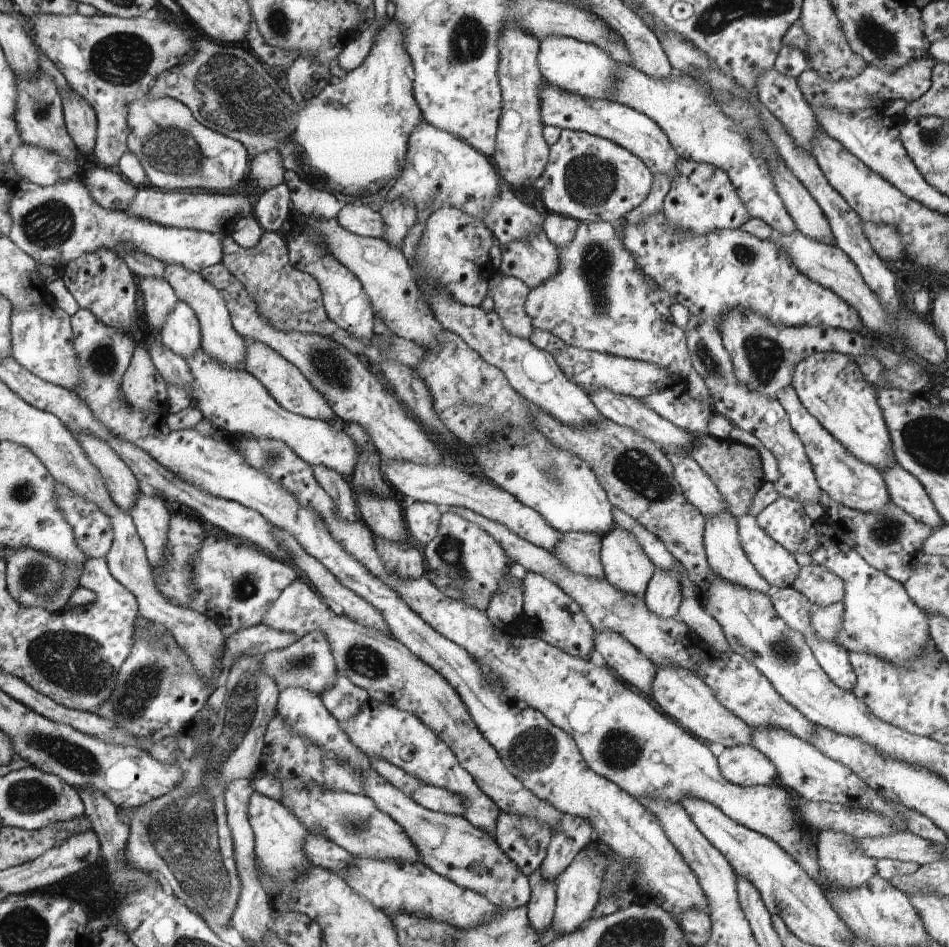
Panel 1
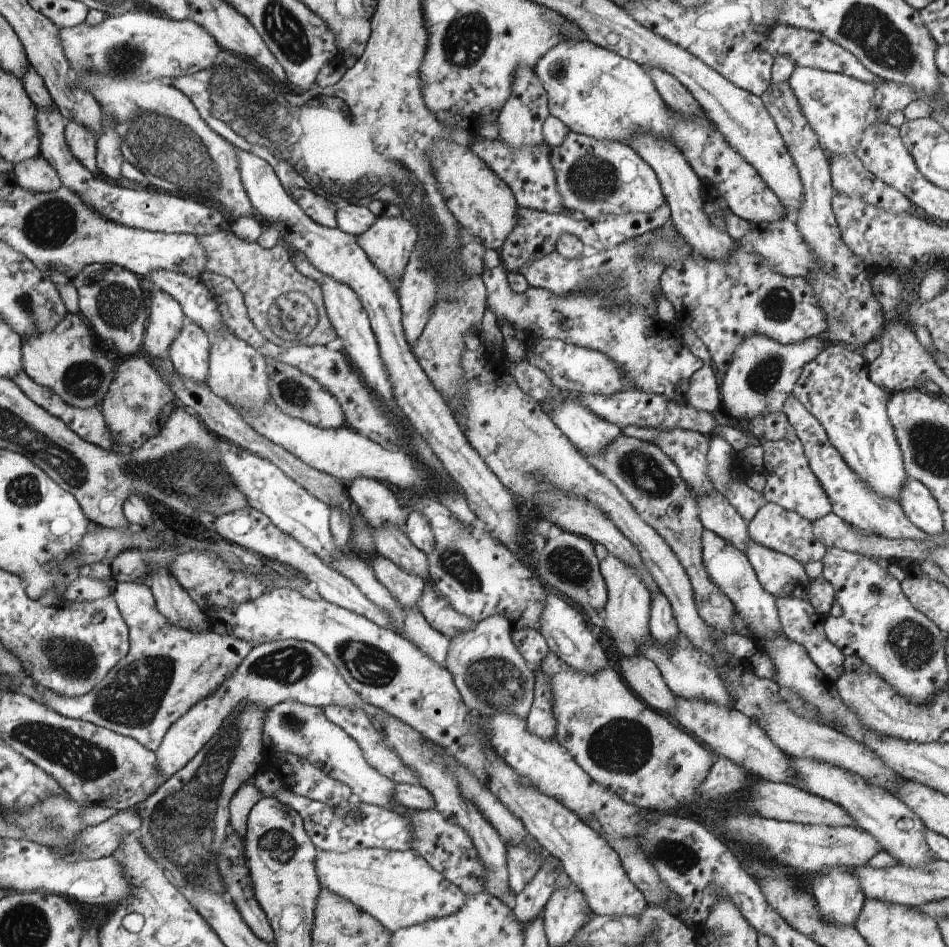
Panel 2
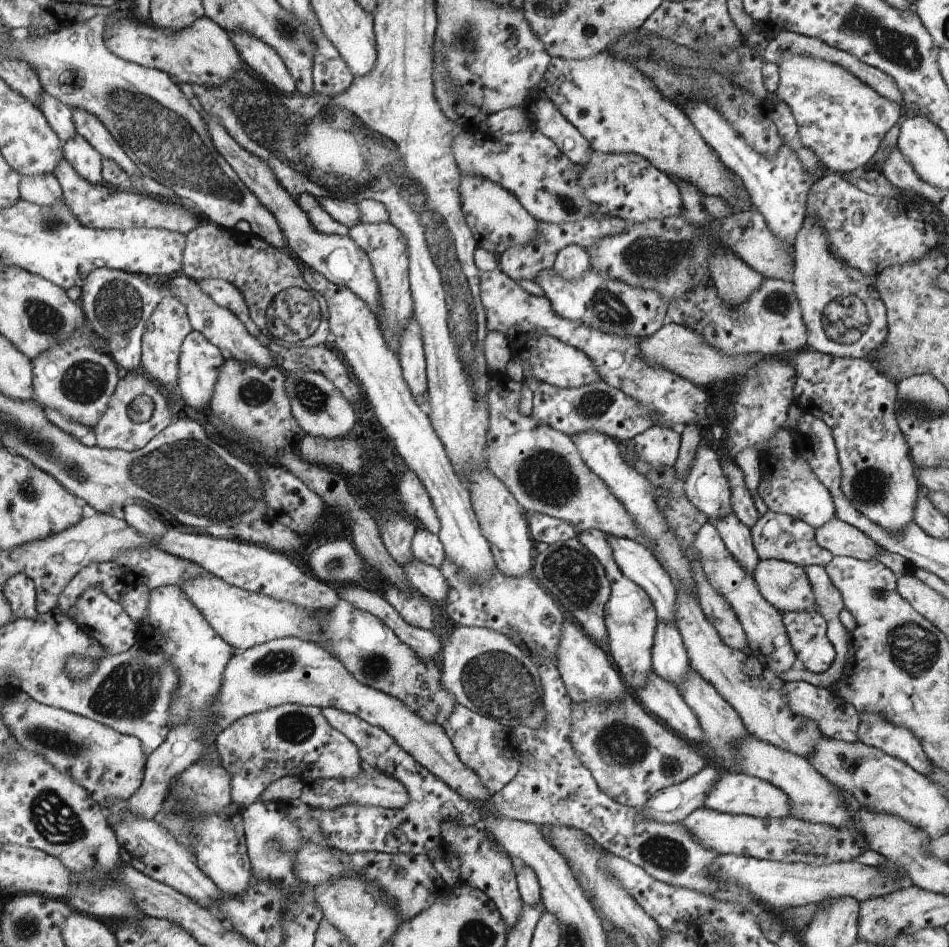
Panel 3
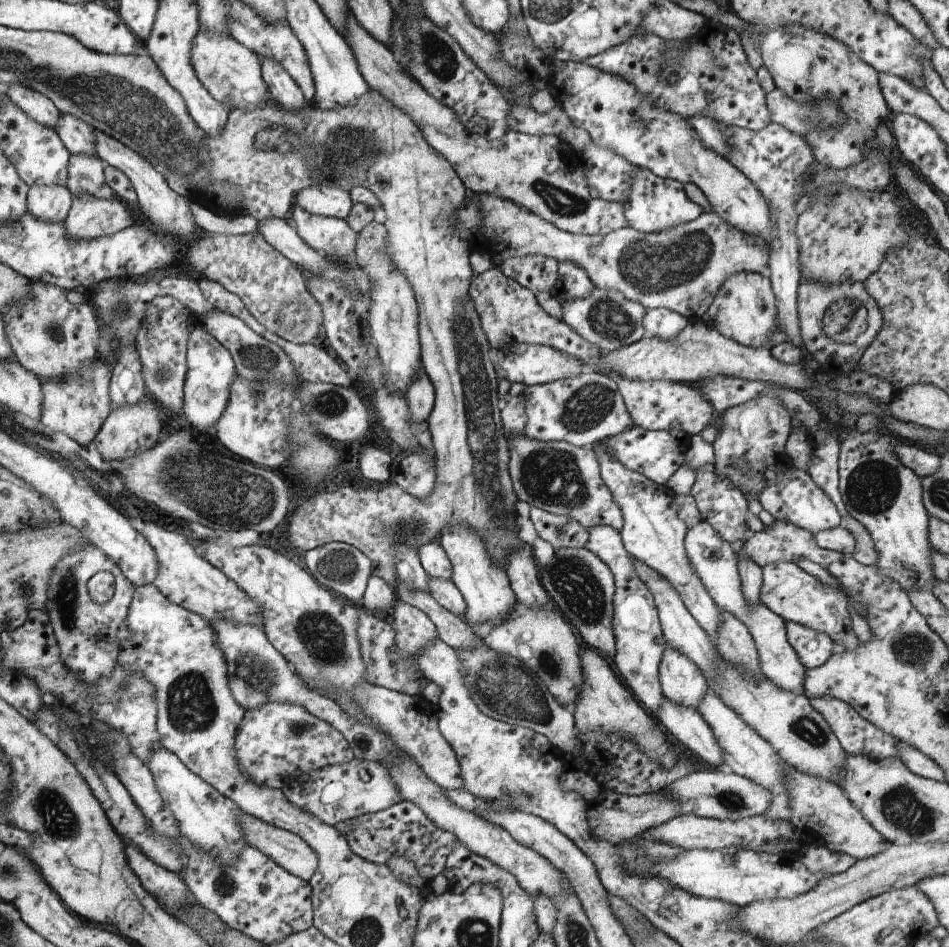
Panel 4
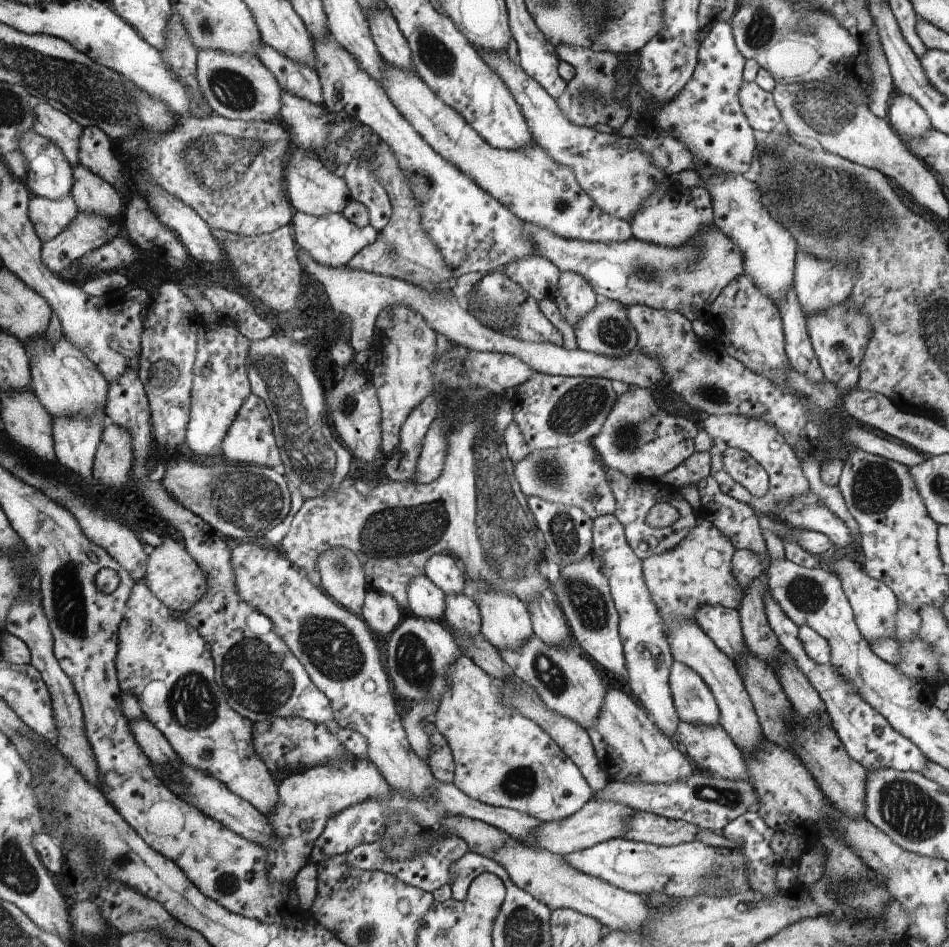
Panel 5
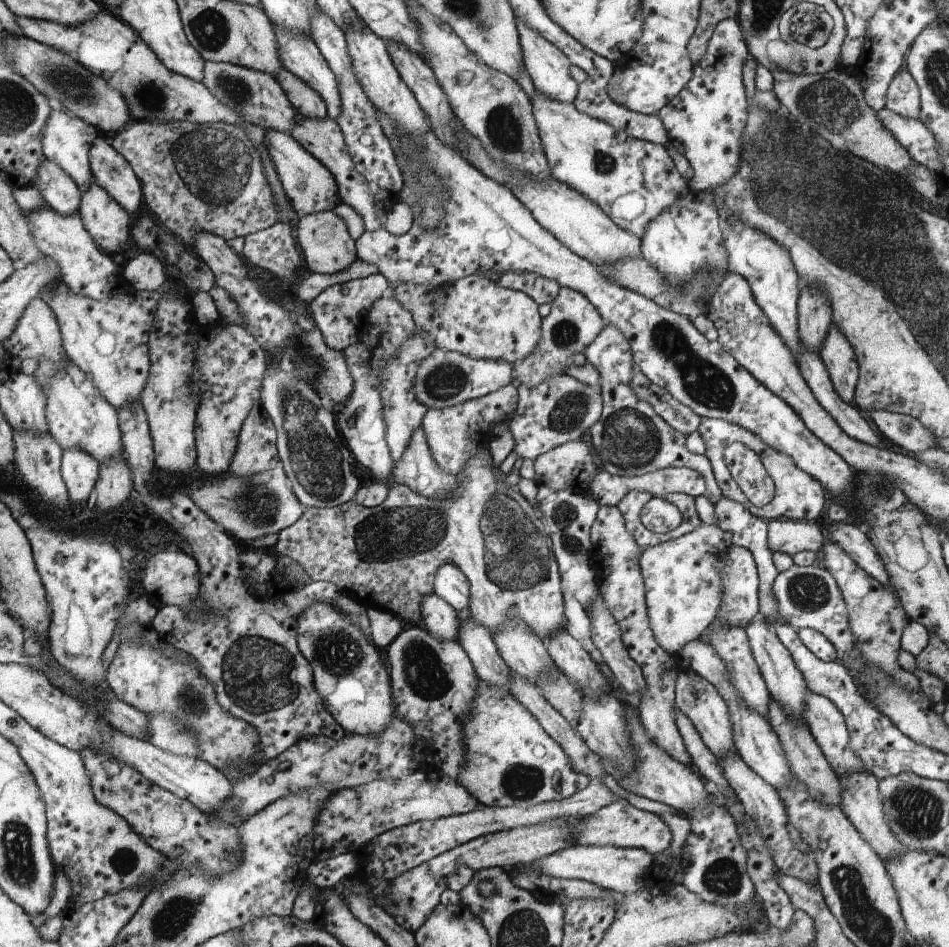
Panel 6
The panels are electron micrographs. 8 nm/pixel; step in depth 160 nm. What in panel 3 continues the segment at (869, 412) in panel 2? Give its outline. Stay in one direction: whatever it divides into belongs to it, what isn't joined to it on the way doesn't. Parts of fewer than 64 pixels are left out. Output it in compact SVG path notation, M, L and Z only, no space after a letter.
M805 348L783 354L782 357L795 366L794 402L802 407L804 412L820 417L832 431L841 466L841 489L850 504L883 529L899 532L906 525L914 523L915 504L921 486L906 439L897 423L897 383L878 372L865 359L832 356Z

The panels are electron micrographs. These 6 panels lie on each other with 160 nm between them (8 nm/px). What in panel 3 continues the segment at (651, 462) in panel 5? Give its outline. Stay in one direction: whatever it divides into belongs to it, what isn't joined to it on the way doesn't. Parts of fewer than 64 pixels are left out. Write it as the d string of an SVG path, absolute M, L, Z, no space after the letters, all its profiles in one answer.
M654 424L625 442L624 446L629 453L634 451L654 468L674 467L680 454L681 433L679 429Z

